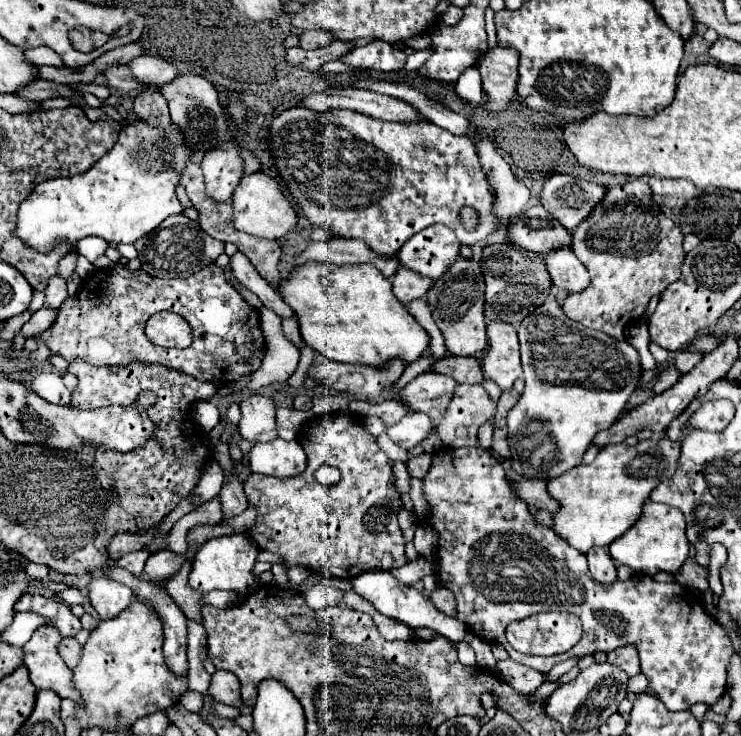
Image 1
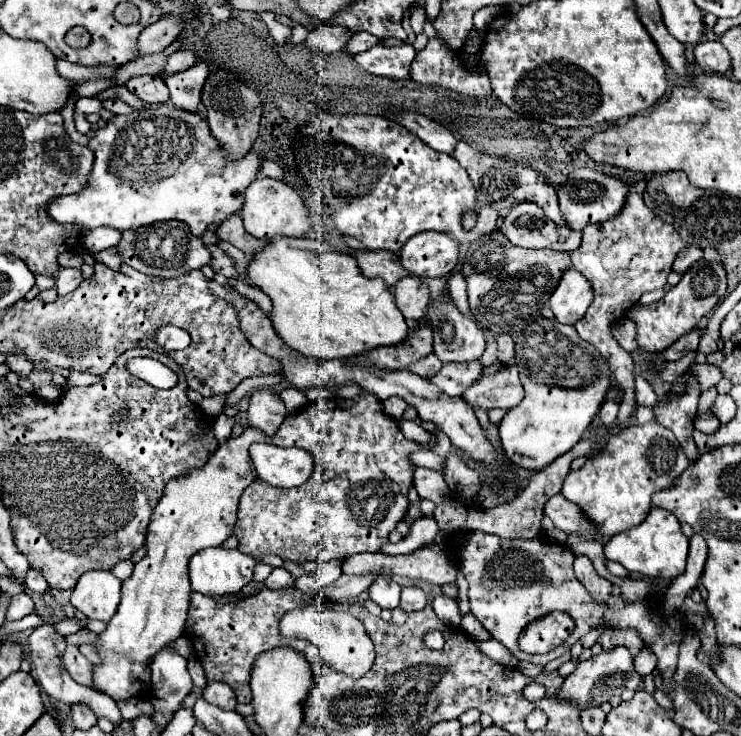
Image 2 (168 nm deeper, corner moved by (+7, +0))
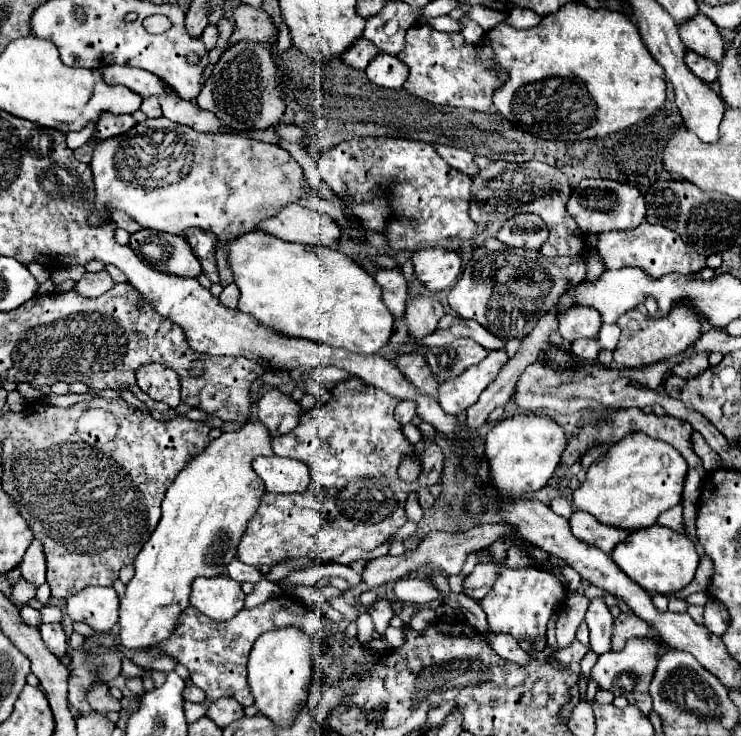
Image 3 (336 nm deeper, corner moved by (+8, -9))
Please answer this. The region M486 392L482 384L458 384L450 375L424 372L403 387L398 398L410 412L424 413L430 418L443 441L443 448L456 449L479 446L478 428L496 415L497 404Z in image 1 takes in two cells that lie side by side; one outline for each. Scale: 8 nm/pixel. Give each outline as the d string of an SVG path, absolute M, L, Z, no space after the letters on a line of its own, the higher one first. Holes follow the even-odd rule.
M424 372L403 387L398 398L410 412L424 413L438 428L457 385L450 375Z
M458 384L437 428L444 447L475 447L478 428L496 415L497 404L482 384Z

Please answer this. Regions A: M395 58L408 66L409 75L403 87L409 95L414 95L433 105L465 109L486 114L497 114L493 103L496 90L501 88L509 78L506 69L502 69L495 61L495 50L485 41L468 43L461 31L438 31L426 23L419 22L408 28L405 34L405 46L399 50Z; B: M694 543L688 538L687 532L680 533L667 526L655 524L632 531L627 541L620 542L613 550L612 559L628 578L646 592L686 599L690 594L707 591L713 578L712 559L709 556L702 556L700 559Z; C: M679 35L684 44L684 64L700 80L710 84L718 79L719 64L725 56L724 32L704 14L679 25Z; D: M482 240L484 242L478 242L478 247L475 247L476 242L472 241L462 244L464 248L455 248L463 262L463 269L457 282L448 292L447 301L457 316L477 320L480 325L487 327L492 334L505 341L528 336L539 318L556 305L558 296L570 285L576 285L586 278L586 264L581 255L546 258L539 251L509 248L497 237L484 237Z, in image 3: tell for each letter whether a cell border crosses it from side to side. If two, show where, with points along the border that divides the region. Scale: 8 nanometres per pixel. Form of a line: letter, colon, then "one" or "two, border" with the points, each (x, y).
A: one
B: two, border (701, 559), (697, 563), (697, 568), (691, 582), (685, 588), (674, 592), (670, 596)
C: two, border (686, 49), (694, 51), (718, 65)
D: one

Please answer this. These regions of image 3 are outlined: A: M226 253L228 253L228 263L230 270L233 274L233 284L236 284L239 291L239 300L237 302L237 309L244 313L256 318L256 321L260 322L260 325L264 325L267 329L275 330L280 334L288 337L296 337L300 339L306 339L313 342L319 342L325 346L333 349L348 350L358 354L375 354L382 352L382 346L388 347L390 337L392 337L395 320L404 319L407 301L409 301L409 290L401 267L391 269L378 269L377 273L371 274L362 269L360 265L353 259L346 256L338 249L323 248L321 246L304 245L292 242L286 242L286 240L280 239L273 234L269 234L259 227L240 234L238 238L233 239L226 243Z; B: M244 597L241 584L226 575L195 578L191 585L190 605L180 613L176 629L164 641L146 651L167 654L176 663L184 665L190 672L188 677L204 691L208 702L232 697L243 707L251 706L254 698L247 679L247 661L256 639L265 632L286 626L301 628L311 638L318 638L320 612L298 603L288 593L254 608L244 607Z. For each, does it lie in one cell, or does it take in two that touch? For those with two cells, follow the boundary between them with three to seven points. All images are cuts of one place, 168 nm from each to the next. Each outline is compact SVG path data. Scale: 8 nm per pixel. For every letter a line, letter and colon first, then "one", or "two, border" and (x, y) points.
A: two, border (374, 274), (373, 276), (380, 288), (383, 303), (395, 319)
B: two, border (190, 605), (213, 620), (219, 621), (230, 619), (240, 609), (244, 608)

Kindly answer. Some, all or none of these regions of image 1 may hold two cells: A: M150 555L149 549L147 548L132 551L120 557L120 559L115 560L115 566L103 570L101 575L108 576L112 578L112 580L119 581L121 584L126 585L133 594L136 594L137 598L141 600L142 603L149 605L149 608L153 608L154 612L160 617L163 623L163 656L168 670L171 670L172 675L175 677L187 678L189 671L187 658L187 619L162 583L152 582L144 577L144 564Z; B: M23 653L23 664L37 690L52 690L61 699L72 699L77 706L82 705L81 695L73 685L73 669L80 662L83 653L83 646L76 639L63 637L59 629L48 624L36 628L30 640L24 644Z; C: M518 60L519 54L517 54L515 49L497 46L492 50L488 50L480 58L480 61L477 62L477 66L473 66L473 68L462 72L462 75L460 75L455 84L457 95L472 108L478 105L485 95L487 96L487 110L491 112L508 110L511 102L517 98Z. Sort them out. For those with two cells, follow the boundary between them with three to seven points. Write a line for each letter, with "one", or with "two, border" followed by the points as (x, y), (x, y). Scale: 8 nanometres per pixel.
A: two, border (115, 566), (118, 565), (127, 569), (136, 576), (143, 576)
B: two, border (63, 638), (58, 642), (56, 651), (63, 662), (72, 670)
C: two, border (477, 66), (481, 80), (484, 94)

